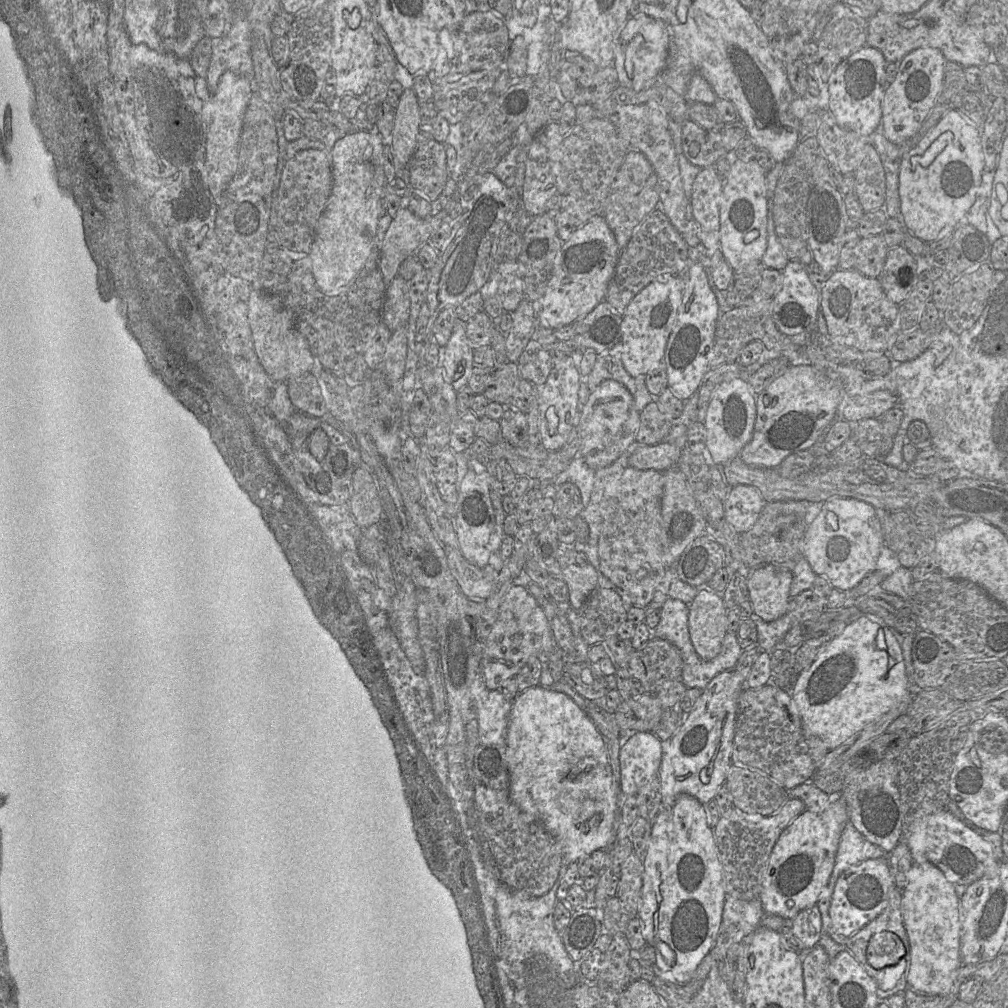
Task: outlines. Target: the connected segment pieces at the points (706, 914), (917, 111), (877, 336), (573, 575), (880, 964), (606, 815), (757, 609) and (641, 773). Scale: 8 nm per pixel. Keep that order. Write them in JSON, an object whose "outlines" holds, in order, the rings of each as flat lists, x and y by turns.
{"outlines":[[[682,794,671,807,662,807,652,822,650,841,643,860,644,879,638,917,646,943,655,951,656,976,670,972,678,984,690,984,698,966,713,948,727,897,722,864,704,805]],[[933,47,916,48,902,58,894,80,885,88,882,100,881,126,889,141,900,144,918,133,943,88,945,63,941,50]],[[838,268,828,275,825,284,820,291,820,312,823,314,825,318,829,340,832,345,840,345,849,348,854,348,862,352,887,352,892,341,898,334,899,305,895,304,888,298,878,278,867,277,855,269,842,270]],[[590,563,564,567,562,577,568,585,569,604,574,609,581,609,590,595,598,589,598,575]],[[889,931,873,934,866,948,866,961,874,969,882,969,896,964,902,959,905,948,900,938]],[[541,685,519,692,509,714,505,748,512,802,540,822,556,839,567,862,579,862,595,850,608,850,614,846,619,828,619,820,616,819,618,788,605,738,571,697]],[[776,564,750,569,752,572,747,579,748,598,754,613,766,622,786,614,791,600,792,570]],[[636,732,627,742,622,742,619,753,622,793,625,796,637,795,642,787,653,779,658,778,661,758,661,741,652,732]]]}

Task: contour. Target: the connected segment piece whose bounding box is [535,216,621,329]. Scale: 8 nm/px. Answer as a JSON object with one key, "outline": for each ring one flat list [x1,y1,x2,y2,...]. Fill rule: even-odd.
{"outline":[[595,216,576,227,563,241,545,293,535,303,538,325,550,329,574,325,604,301,620,253,616,238,603,216]]}

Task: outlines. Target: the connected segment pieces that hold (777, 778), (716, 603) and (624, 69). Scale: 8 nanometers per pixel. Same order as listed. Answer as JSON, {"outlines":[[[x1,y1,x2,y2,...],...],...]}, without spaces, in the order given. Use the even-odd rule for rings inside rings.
{"outlines":[[[767,684,757,689,745,688,740,694,731,755,732,764,760,771,784,789,790,790,809,782,829,751,821,739,805,736,798,707,786,689]],[[699,587,689,605,689,632,698,656,709,661,718,655,727,633,727,611,721,594]],[[644,14,631,16,615,37,613,67,619,85,634,91,649,88,665,67,670,40,670,29,663,21]]]}

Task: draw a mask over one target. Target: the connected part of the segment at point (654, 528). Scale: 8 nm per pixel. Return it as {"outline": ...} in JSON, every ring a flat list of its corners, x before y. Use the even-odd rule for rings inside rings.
{"outline":[[628,466,610,479,604,490,602,528,598,541,600,569,613,584,629,596,633,605,646,608,668,569,662,561,663,472]]}

